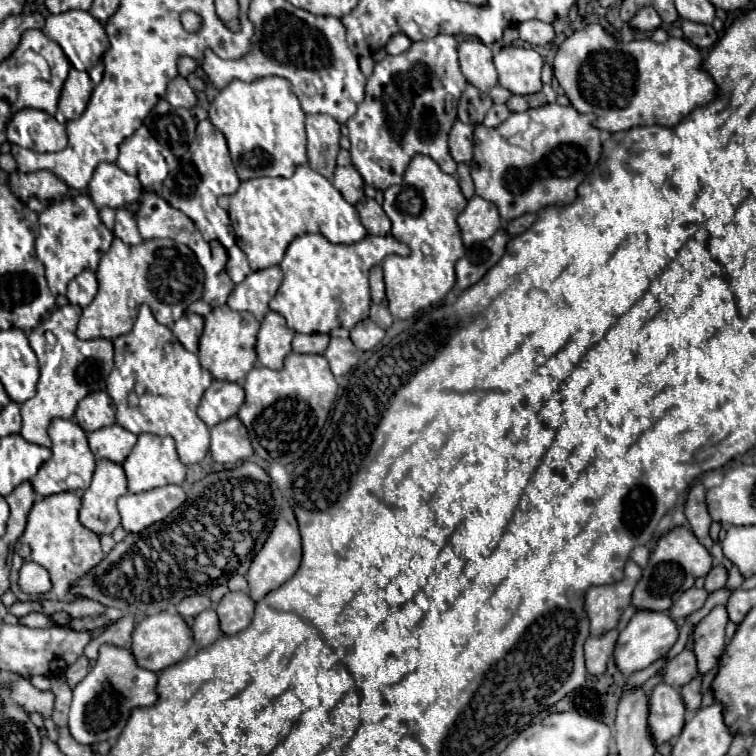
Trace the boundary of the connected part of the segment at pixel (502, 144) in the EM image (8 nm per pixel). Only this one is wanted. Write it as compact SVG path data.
M542 105L521 113L511 113L500 127L488 129L476 125L474 131L474 159L470 163L476 195L496 205L502 223L508 223L524 213L538 213L550 205L568 205L576 199L576 187L592 173L600 159L602 141L600 129L592 125L594 115L580 113L572 105Z

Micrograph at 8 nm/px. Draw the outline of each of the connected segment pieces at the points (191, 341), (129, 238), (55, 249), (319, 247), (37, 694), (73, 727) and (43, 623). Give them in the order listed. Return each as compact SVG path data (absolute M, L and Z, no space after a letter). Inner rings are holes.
M184 313L172 327L172 333L176 335L176 339L190 351L190 353L198 353L198 339L202 335L204 329L204 317L196 315L196 313Z
M116 209L116 225L114 225L114 235L118 239L122 239L124 243L130 243L130 245L138 245L142 243L144 239L140 237L138 233L138 227L136 227L136 215L128 209Z
M76 193L50 203L40 213L40 233L36 239L36 253L46 269L46 281L54 295L64 295L66 285L84 269L96 271L100 253L106 253L114 235L102 223L98 209L86 193Z
M300 235L288 245L280 263L284 281L270 301L270 309L284 315L288 327L296 333L330 333L338 327L352 329L370 311L368 271L390 253L408 255L410 249L392 235L366 235L352 245L328 243L324 235Z
M18 679L18 683L10 687L10 699L18 703L26 713L40 713L44 719L50 717L54 709L54 693L38 691L26 679Z
M102 645L94 669L84 677L82 683L74 687L74 699L68 713L68 727L72 737L84 745L108 741L112 737L114 723L116 729L120 731L124 729L134 705L148 707L158 701L156 683L158 683L158 675L154 671L140 667L130 647ZM104 699L106 699L106 715L104 715Z
M28 613L26 617L20 619L20 623L28 625L28 627L52 627L52 625L56 625L52 621L52 617L46 613Z

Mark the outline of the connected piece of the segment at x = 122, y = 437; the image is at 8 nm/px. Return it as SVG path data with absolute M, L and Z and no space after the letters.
M116 423L88 433L88 443L96 459L110 459L114 463L122 463L132 451L136 435Z

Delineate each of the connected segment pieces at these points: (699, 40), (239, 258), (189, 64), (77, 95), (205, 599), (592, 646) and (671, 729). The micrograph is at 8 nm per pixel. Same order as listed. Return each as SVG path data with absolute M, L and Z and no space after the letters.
M682 21L682 31L684 31L684 37L700 49L710 49L718 41L718 33L714 31L712 25Z
M232 247L230 251L228 251L228 263L226 263L226 273L230 275L230 279L234 281L234 283L240 283L248 273L250 273L252 269L250 269L250 265L248 265L248 259L246 259L246 255L242 253L242 249L240 247Z
M182 57L180 61L178 61L178 73L182 75L182 77L188 77L190 73L194 73L198 69L198 63L194 61L194 59L190 59L190 57Z
M72 67L68 73L68 79L64 83L60 101L58 101L60 117L64 117L66 121L78 119L88 105L92 89L94 89L94 83L88 77L88 71L78 71Z
M190 595L190 597L184 597L178 605L176 605L176 611L182 615L182 617L196 617L200 611L212 607L212 601L208 595Z
M612 629L602 637L590 637L584 645L586 655L586 671L590 675L602 675L606 671L606 665L614 653L614 645L618 639L618 631Z
M660 683L652 689L648 723L652 727L652 737L656 739L656 745L668 743L672 737L680 735L684 727L684 711L686 705L680 697L678 687Z

